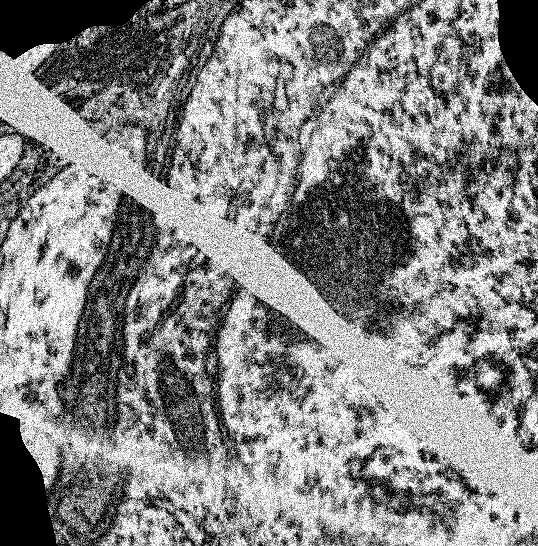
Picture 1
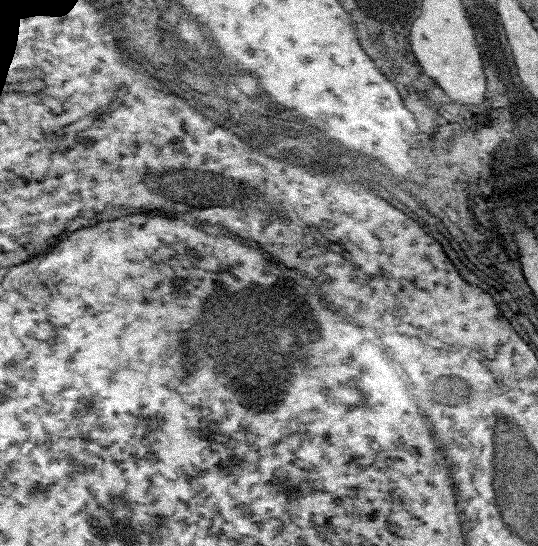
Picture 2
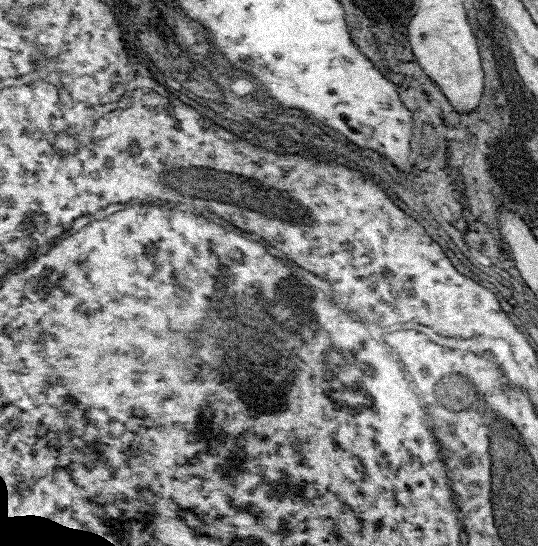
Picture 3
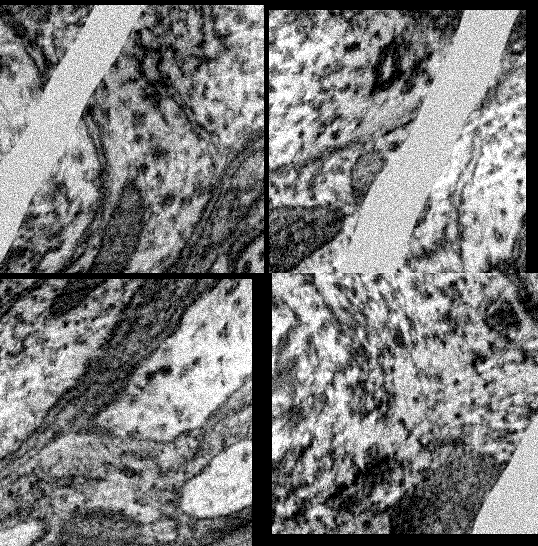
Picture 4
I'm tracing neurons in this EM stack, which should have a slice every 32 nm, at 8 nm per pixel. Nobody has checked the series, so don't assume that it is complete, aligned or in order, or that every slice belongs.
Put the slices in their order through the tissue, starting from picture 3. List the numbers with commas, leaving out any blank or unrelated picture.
3, 4, 2, 1

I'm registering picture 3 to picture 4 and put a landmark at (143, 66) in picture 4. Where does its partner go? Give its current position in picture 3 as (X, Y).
(69, 149)

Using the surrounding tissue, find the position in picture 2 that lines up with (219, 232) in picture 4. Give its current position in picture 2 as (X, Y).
(214, 86)

